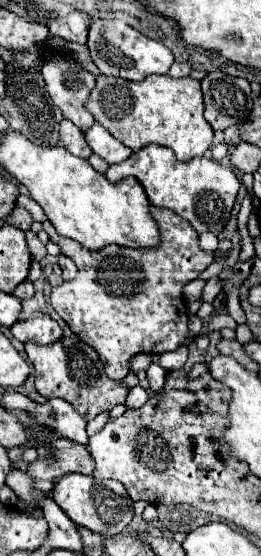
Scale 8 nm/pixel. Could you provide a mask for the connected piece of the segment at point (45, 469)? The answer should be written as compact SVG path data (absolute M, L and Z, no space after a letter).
M30 414L26 416L26 428L36 442L34 448L38 452L38 458L28 466L28 472L32 472L32 476L58 480L70 472L92 474L92 458L82 444L62 438L54 430L40 426Z

